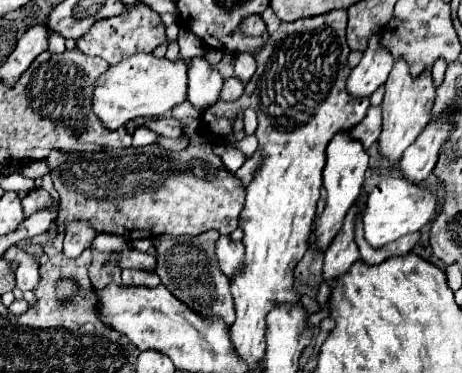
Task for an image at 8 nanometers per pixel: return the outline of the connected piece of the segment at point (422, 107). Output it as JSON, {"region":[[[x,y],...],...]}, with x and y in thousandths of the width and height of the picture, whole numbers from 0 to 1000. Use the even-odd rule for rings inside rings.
{"region":[[[857,158],[853,185],[835,217],[835,255],[827,271],[831,335],[827,335],[827,362],[818,373],[827,416],[835,416],[844,432],[861,432],[870,421],[874,399],[900,378],[918,335],[931,324],[939,260],[944,260],[944,228],[935,190],[926,190],[926,201],[909,201],[909,212],[892,212],[892,201],[883,201],[883,169],[874,169],[874,158]]]}

